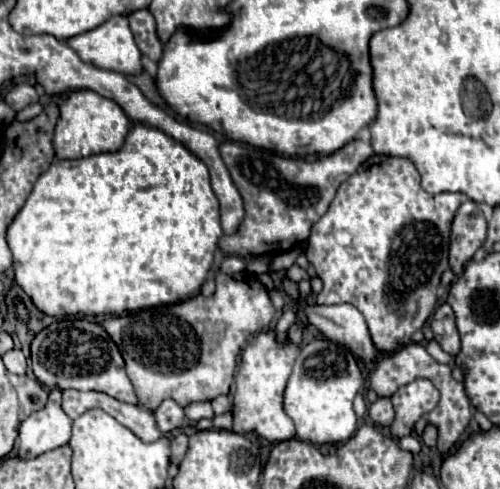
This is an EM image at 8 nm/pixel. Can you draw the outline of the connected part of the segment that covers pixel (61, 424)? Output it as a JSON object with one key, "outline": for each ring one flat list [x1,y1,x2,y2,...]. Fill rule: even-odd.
{"outline":[[51,390,45,408,33,412,19,428,19,456,35,458,65,446,71,438,71,422,61,408,61,390]]}

